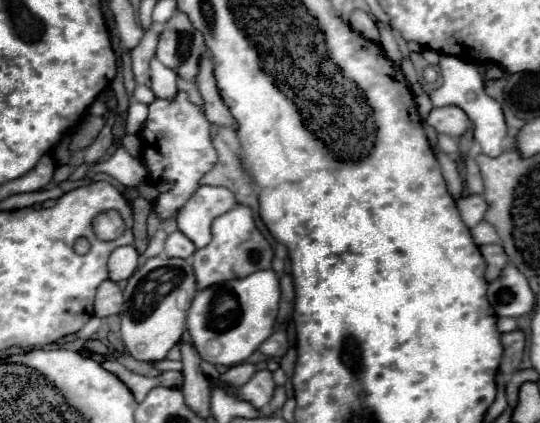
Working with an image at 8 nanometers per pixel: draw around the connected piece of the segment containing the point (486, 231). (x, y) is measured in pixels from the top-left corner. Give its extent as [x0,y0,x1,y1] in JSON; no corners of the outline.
[472,221,500,245]

